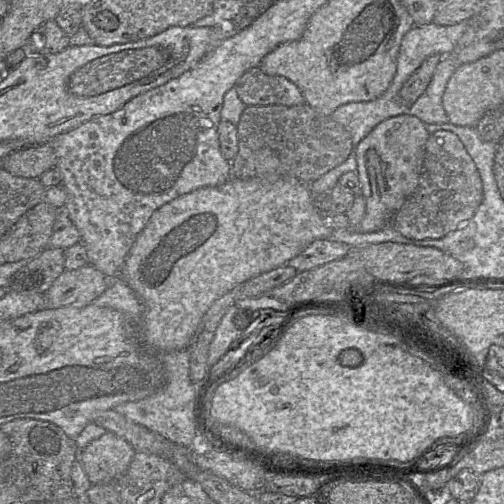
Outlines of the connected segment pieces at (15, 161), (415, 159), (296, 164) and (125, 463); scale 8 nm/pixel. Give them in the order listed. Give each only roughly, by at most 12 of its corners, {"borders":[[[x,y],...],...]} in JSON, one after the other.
{"borders":[[[48,141],[9,153],[1,166],[40,178],[56,167]],[[420,119],[382,121],[356,150],[370,233],[419,184],[429,135]],[[308,104],[247,106],[231,179],[310,184],[352,136]],[[106,432],[79,452],[92,485],[122,475],[135,449]]]}

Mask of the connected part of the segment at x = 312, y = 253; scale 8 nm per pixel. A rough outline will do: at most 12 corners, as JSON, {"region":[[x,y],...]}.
{"region":[[318,239],[287,265],[308,271],[347,255],[351,246]]}

